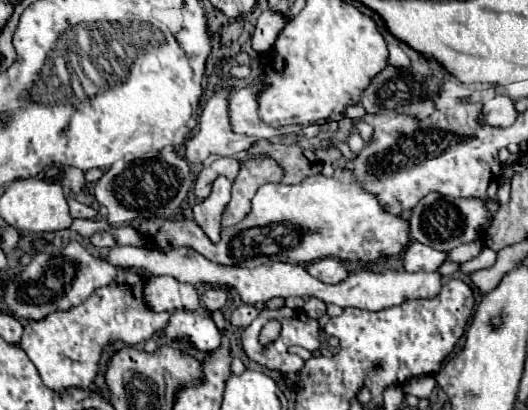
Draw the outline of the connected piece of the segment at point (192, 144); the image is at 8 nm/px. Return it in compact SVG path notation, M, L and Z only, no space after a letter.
M219 88L207 100L199 118L199 130L187 140L185 156L191 164L203 164L209 156L239 156L255 142L255 138L231 130L227 92L227 88Z

